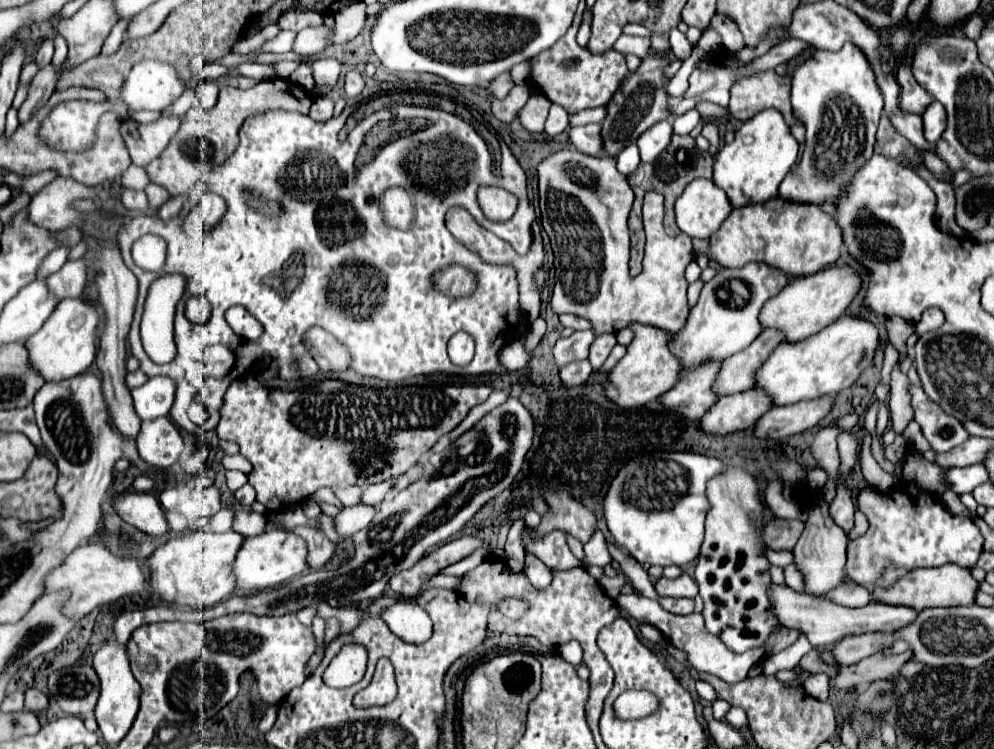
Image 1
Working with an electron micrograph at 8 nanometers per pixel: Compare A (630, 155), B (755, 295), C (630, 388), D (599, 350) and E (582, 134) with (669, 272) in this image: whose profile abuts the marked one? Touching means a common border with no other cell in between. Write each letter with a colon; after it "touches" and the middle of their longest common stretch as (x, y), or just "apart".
A: touches (619, 170)
B: touches (685, 323)
C: touches (650, 325)
D: touches (605, 333)
E: touches (587, 154)

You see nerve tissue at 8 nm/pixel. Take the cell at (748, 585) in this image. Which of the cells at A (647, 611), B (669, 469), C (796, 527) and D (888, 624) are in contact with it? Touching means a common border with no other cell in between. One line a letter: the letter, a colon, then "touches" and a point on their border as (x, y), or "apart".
A: touches (726, 644)
B: touches (706, 512)
C: touches (761, 530)
D: touches (770, 605)

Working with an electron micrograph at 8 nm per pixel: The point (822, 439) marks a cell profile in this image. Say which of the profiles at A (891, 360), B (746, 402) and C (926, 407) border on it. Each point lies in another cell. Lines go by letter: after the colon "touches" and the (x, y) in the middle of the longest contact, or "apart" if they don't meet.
A: apart
B: apart
C: apart

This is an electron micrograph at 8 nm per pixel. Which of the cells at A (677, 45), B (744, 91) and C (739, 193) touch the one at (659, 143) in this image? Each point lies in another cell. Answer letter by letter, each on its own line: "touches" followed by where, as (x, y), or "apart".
A: apart
B: apart
C: apart

